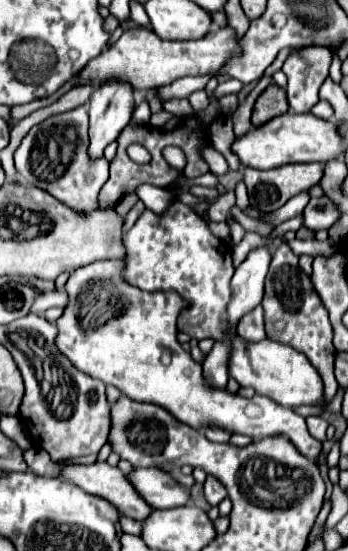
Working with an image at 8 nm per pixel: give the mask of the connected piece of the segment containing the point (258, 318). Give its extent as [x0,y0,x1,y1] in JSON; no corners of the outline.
[236,306,264,340]

